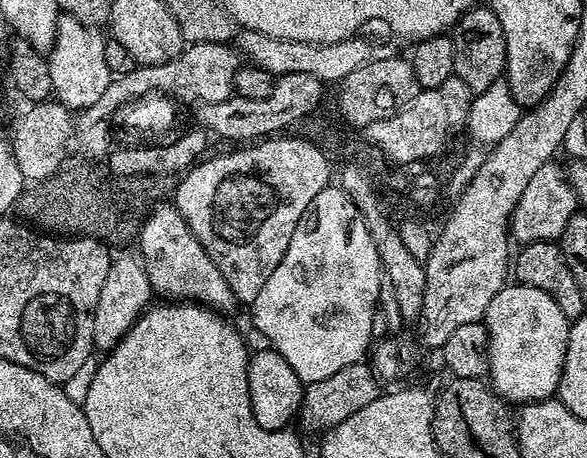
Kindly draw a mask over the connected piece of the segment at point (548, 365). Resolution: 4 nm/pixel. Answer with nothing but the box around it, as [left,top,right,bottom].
[485,284,571,404]

